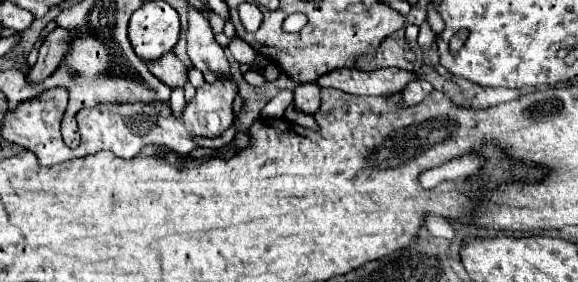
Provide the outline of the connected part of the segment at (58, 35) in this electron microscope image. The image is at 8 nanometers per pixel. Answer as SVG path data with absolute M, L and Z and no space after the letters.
M59 27L53 33L47 35L45 43L39 47L39 59L37 59L37 63L25 75L25 81L29 85L41 83L43 79L47 79L55 71L55 67L61 63L65 51L67 51L65 45L63 45L65 39L69 39L69 33L65 29L59 29Z

